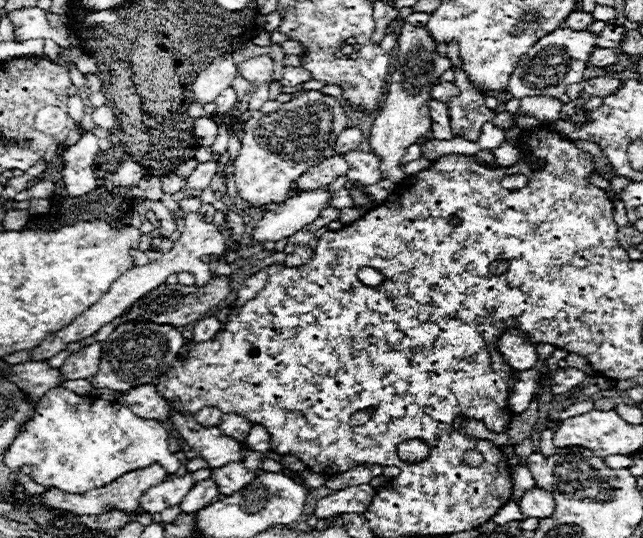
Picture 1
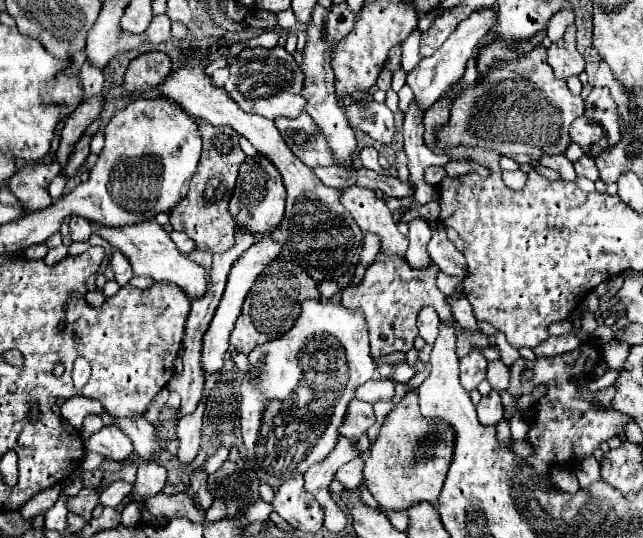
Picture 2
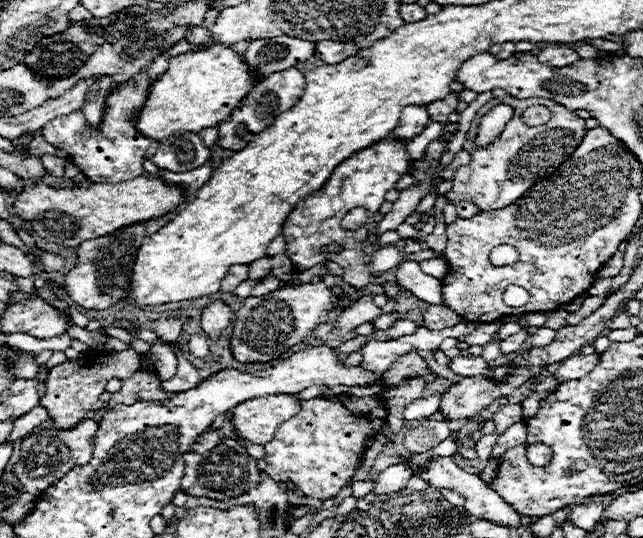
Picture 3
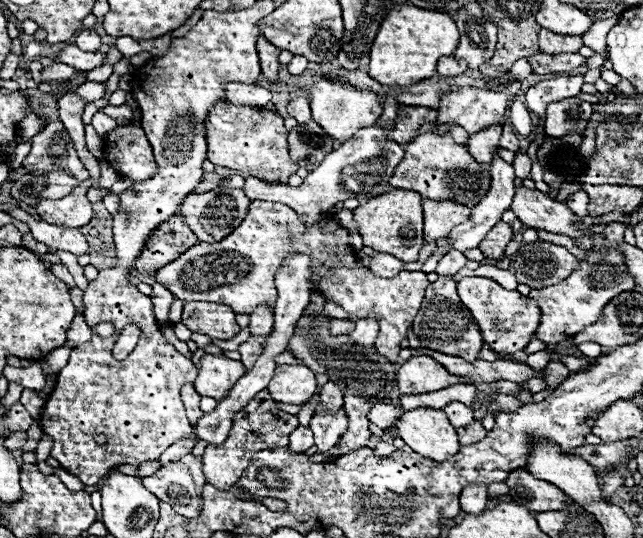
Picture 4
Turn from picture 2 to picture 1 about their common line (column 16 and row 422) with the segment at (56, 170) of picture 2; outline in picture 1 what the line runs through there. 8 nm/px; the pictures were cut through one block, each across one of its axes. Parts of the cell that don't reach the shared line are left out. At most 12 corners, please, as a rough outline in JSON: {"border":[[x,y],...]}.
{"border":[[170,412],[172,428],[208,468],[242,462],[242,444],[194,414]]}

